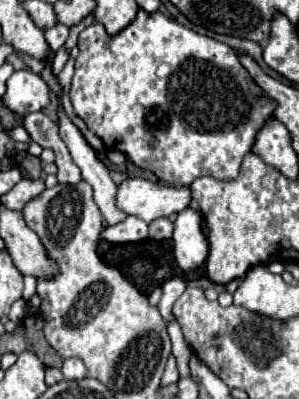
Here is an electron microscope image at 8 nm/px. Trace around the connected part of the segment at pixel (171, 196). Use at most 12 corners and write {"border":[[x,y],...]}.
{"border":[[147,179],[119,185],[117,207],[151,223],[181,213],[191,187]]}

